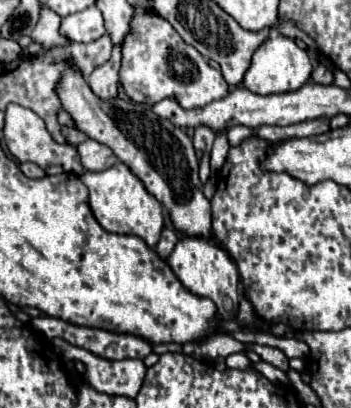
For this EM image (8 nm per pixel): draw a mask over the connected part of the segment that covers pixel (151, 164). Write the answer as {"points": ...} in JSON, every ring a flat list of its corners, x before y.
{"points":[[72,58,68,64,70,66,60,74,56,94,62,108,70,114,74,128,84,132,88,138,106,144,122,162,126,162,126,166,142,178,146,190,168,208,174,226,182,234,186,234,186,230,190,230,190,234,210,234,210,202,206,200,204,186,198,178,198,158,188,134,170,120,158,118,152,108,144,104,136,104,132,100,126,102,122,98,98,98,74,66]]}

